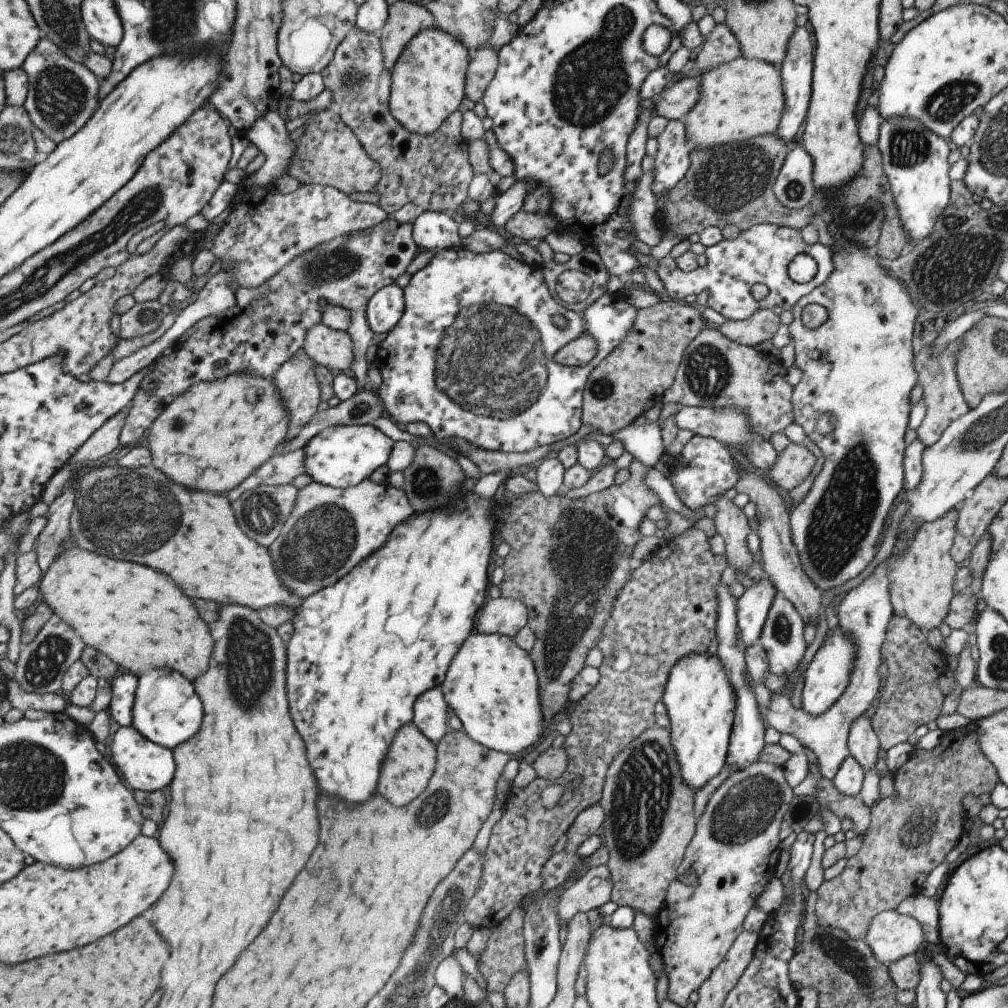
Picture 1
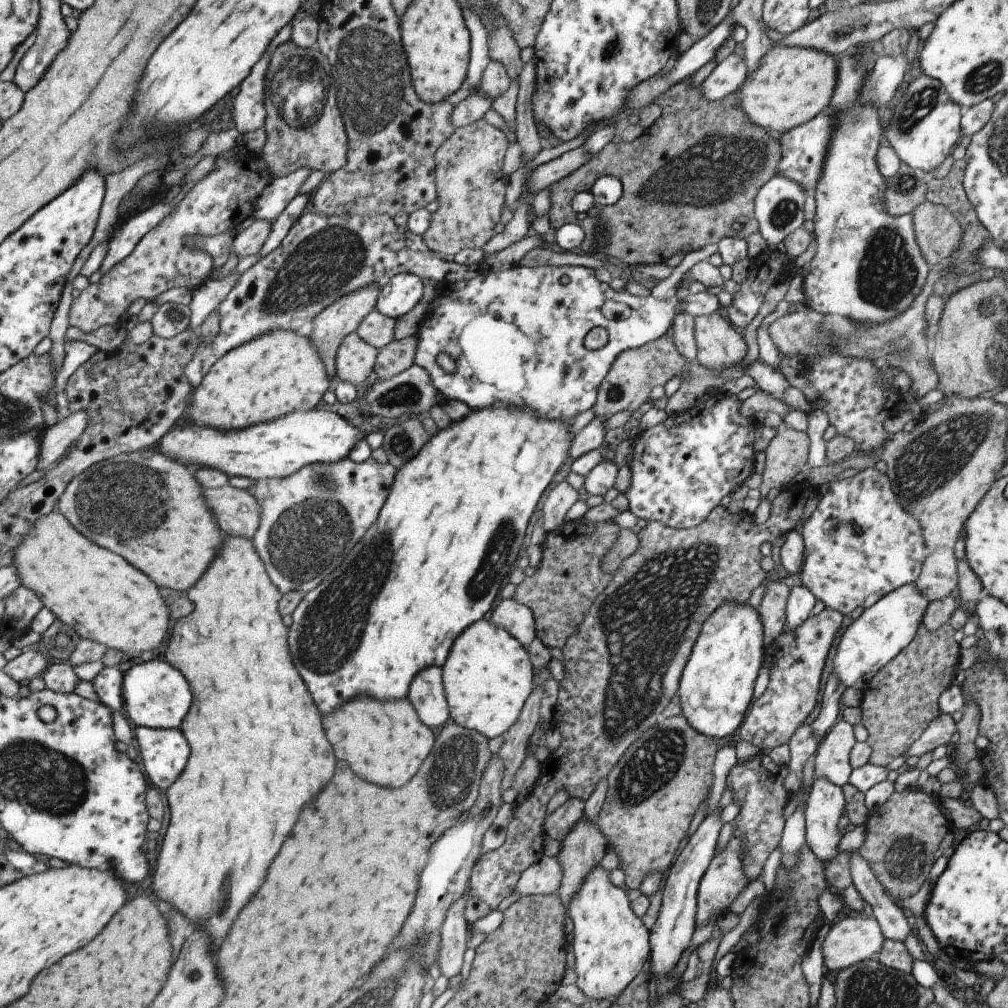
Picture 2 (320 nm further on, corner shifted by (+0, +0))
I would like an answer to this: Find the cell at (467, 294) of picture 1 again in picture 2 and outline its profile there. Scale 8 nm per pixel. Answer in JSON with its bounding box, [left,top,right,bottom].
[413,265,719,423]

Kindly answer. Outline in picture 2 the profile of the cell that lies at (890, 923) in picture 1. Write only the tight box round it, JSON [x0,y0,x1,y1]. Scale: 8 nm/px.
[821,917,885,972]

